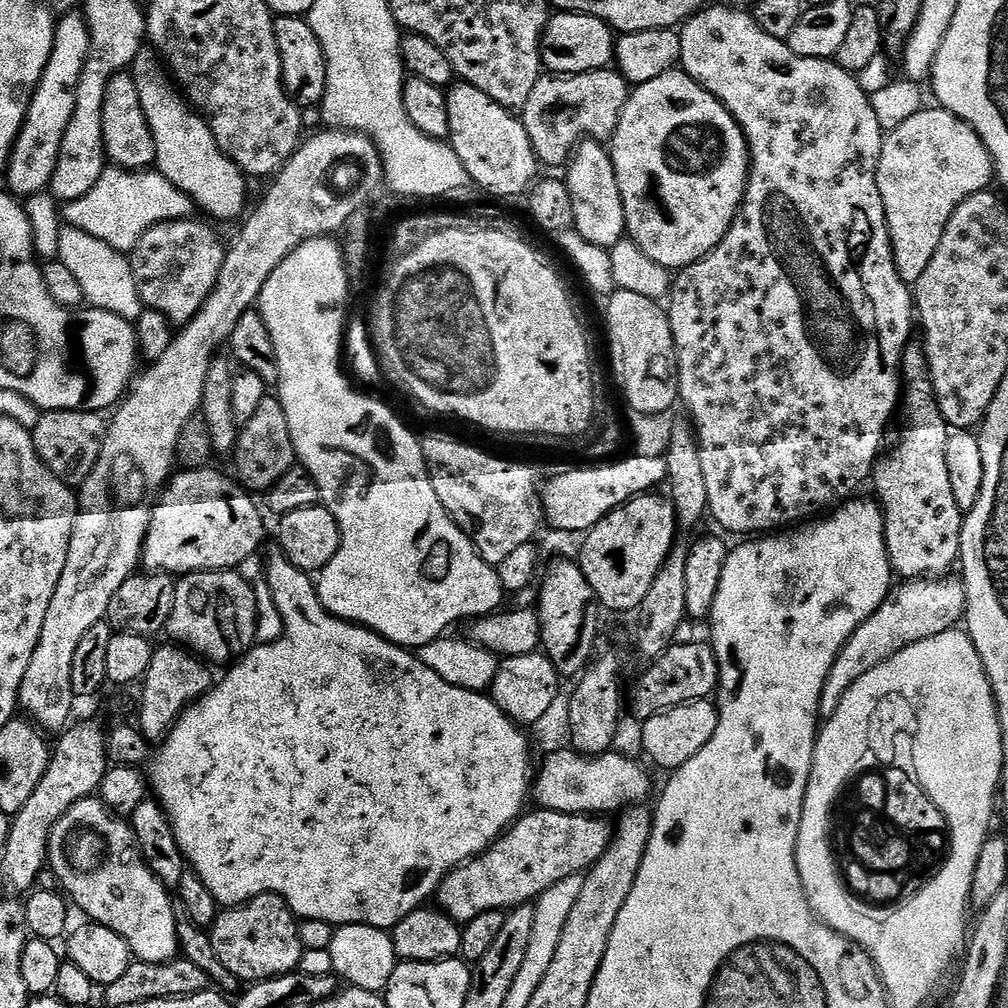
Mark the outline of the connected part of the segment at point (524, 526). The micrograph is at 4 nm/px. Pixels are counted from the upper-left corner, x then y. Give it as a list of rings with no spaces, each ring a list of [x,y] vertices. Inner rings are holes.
[[[424,436],[422,440],[424,446],[424,460],[428,463],[428,477],[432,480],[434,486],[434,494],[438,494],[438,502],[442,502],[442,506],[450,514],[450,518],[464,531],[470,538],[470,542],[478,550],[478,554],[486,563],[493,566],[499,566],[502,562],[506,562],[506,558],[514,550],[518,550],[518,546],[526,546],[533,543],[537,538],[536,531],[539,530],[540,524],[544,517],[544,506],[541,500],[542,484],[536,481],[536,472],[532,468],[527,468],[524,464],[515,464],[512,460],[503,460],[500,456],[491,456],[488,452],[483,452],[480,448],[475,448],[472,444],[463,444],[460,440],[451,440],[448,436]]]

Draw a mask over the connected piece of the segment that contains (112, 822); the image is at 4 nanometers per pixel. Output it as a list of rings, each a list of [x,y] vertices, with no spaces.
[[[89,798],[78,802],[58,820],[48,843],[48,864],[50,872],[52,868],[53,874],[60,879],[59,887],[66,893],[67,899],[75,907],[77,904],[88,915],[85,917],[89,921],[106,926],[114,930],[114,934],[126,938],[136,960],[157,964],[177,959],[180,952],[176,929],[178,912],[172,909],[169,889],[153,874],[132,832],[131,823],[117,816],[103,800]]]

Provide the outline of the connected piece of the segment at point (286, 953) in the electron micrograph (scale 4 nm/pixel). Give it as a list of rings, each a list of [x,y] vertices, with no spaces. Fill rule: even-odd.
[[[264,892],[245,904],[221,911],[210,929],[217,958],[241,982],[272,980],[299,969],[305,952],[300,941],[298,917],[288,901],[276,892]]]

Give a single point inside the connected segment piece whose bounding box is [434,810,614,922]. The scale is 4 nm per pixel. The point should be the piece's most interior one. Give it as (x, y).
(543, 848)

